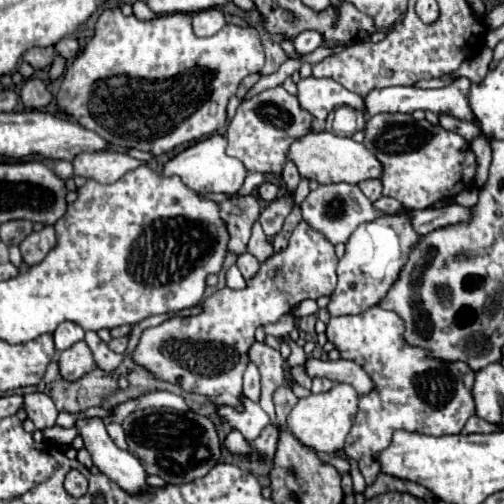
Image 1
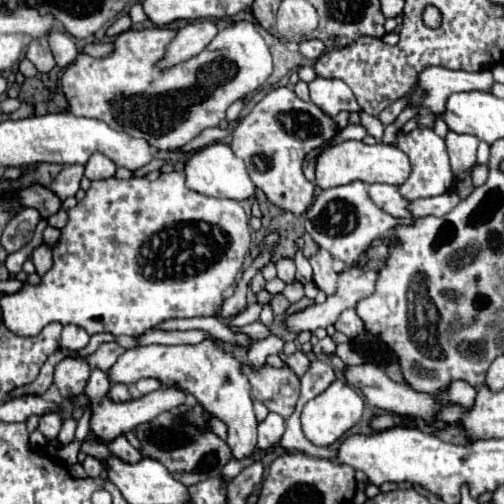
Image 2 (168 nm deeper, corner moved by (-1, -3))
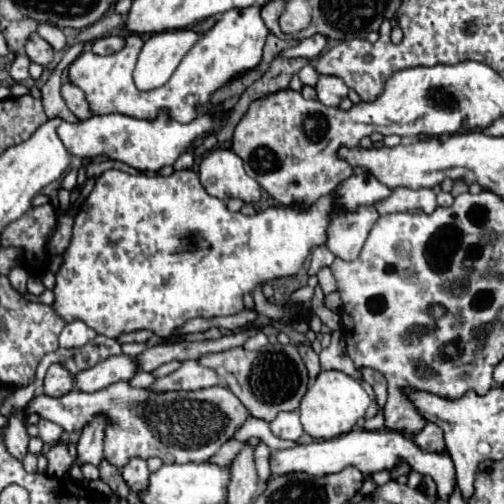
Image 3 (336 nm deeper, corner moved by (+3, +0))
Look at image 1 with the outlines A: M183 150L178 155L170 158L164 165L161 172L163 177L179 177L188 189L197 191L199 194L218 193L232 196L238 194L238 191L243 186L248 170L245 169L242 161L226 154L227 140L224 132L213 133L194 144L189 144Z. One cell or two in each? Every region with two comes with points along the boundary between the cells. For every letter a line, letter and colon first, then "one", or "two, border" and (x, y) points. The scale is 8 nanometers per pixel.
A: one

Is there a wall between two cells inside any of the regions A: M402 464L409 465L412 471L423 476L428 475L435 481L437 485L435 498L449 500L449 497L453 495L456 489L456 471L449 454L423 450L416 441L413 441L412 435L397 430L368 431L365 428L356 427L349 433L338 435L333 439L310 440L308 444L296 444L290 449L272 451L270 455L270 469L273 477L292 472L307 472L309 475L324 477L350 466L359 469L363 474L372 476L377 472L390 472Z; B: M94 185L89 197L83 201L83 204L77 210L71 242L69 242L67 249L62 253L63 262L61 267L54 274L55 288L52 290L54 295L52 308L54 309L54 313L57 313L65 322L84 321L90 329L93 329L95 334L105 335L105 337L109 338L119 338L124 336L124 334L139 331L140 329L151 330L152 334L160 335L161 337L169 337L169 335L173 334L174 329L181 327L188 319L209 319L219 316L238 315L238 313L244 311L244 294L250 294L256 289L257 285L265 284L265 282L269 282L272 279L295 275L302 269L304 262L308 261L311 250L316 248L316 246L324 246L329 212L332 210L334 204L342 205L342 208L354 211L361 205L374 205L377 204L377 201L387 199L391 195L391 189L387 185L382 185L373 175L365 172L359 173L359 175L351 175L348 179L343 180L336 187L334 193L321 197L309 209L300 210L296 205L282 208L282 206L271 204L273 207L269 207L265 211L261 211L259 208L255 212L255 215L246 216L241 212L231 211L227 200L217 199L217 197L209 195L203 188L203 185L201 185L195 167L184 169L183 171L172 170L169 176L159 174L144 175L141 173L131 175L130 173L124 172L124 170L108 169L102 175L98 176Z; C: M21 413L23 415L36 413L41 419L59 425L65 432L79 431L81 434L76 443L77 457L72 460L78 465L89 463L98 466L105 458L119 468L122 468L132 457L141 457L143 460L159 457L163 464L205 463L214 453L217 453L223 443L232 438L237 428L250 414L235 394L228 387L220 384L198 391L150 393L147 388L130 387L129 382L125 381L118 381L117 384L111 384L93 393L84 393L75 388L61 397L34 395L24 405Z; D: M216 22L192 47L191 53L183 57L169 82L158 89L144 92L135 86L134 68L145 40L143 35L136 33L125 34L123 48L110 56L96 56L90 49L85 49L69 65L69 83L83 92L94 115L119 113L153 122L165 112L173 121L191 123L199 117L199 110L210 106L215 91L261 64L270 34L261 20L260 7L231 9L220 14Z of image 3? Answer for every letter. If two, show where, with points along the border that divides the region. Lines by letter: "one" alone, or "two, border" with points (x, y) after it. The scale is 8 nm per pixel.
A: one
B: one
C: two, border (80, 431), (95, 415), (100, 413), (104, 414), (112, 422), (104, 431), (104, 457)
D: one

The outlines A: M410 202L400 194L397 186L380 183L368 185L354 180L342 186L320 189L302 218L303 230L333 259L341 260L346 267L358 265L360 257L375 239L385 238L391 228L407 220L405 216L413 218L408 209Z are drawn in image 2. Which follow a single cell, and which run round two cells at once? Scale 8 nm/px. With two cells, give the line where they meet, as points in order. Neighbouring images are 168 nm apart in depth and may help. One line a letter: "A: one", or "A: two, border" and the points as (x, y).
A: two, border (368, 185), (368, 195), (380, 209), (404, 220)

